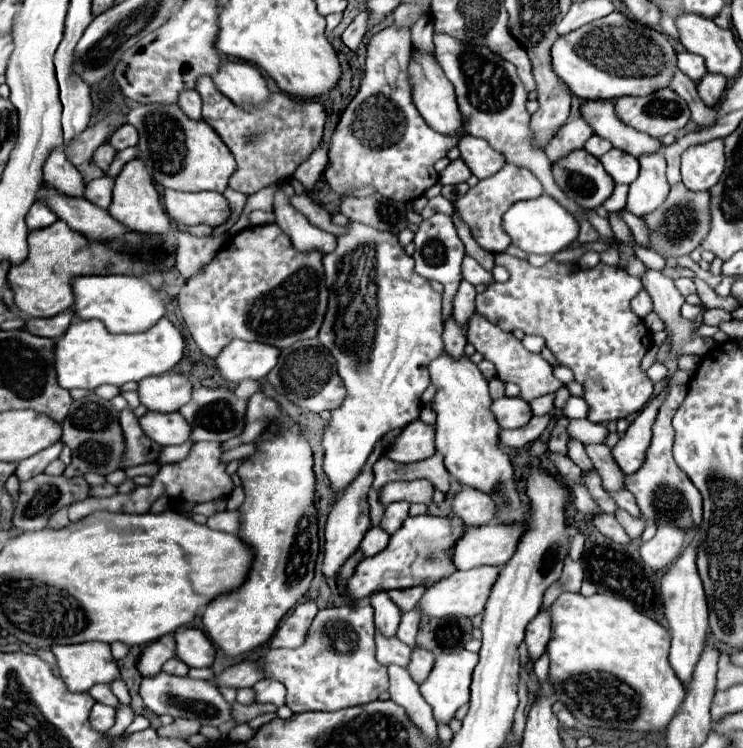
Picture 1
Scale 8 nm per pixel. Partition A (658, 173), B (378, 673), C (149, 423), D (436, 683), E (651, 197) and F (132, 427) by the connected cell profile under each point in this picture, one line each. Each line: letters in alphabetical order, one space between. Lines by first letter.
A E
B
C
D
F

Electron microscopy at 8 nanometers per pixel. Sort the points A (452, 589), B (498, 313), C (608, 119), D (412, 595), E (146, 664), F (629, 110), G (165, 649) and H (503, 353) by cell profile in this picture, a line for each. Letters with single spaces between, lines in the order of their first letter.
A
B
C
D
E G
F
H

